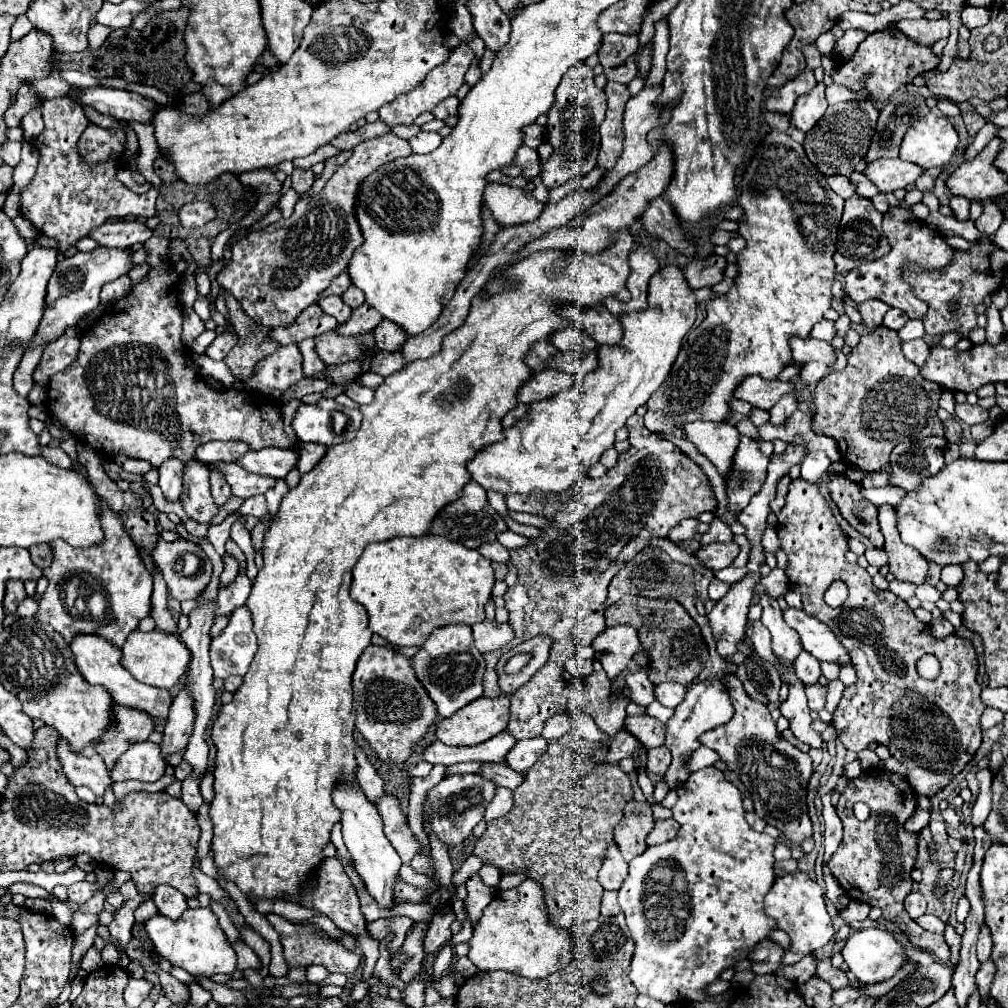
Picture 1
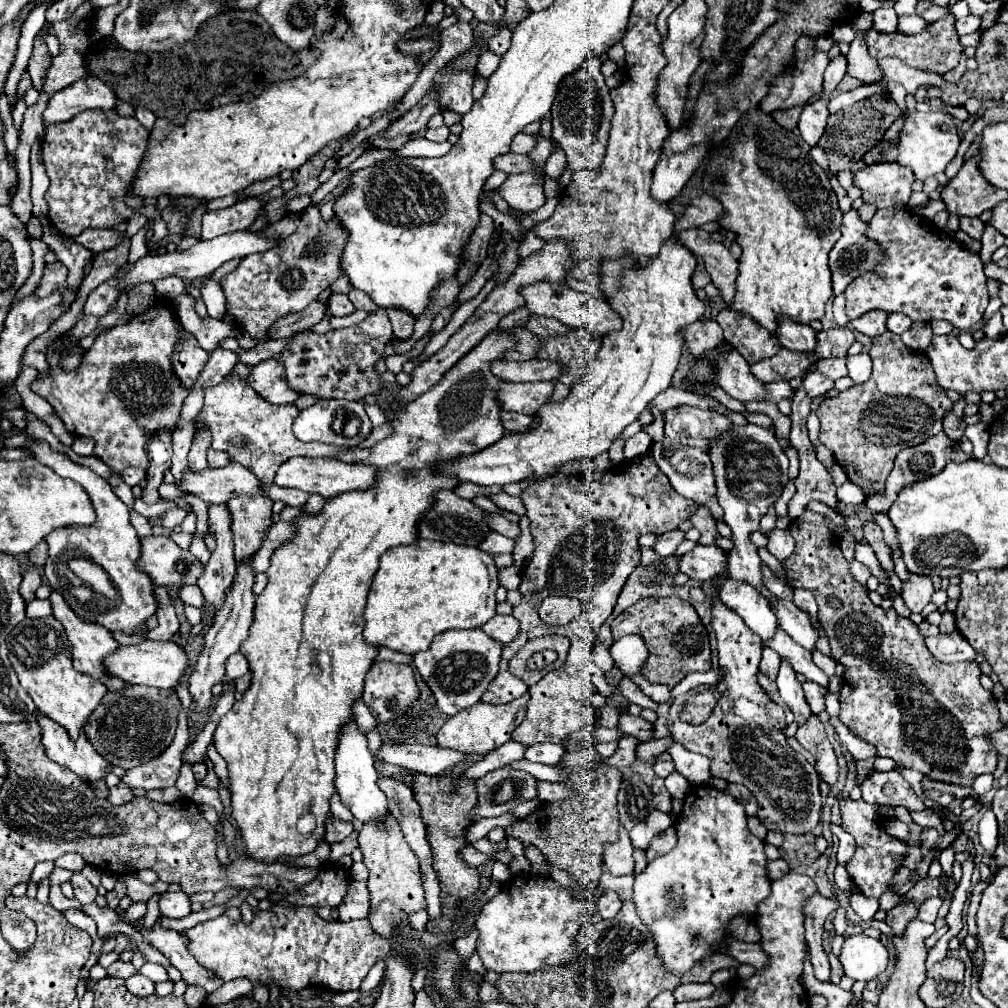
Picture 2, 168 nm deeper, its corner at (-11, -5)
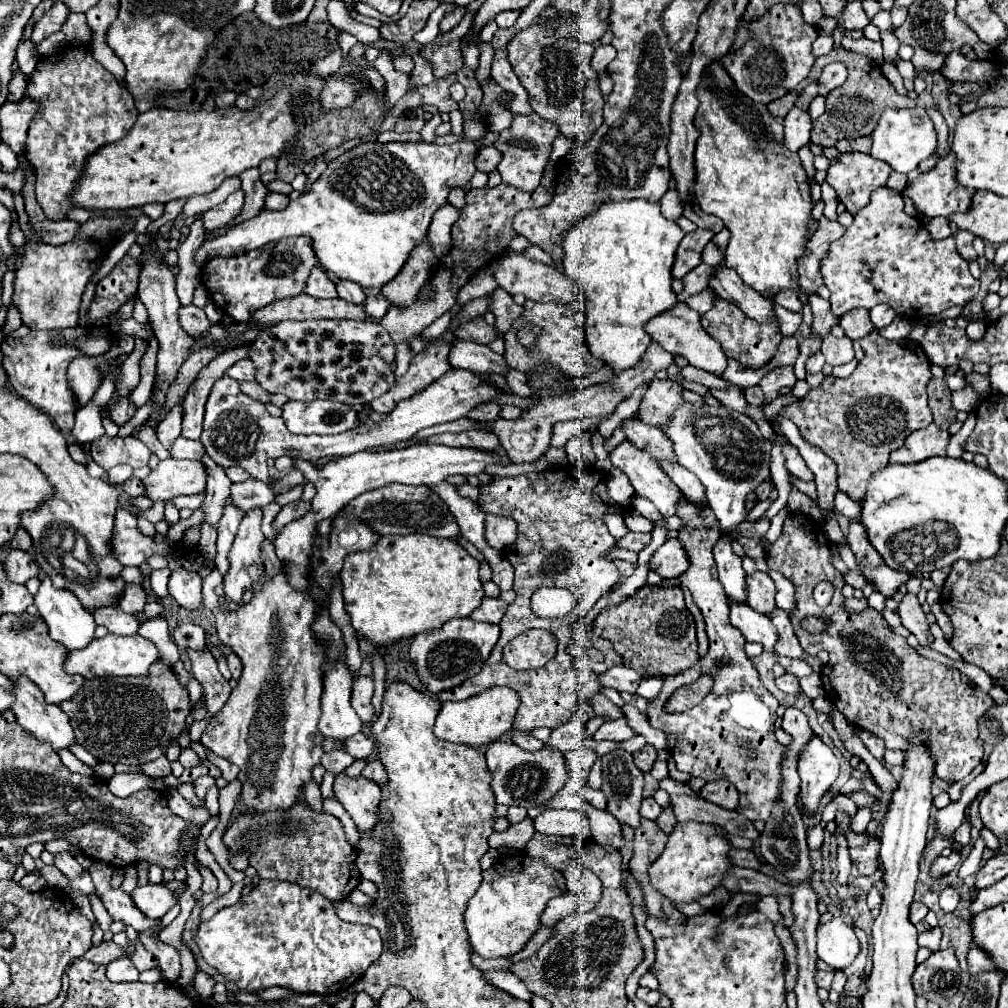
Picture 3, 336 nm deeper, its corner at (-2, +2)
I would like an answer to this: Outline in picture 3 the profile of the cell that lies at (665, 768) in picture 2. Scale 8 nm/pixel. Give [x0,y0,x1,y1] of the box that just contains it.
[633,745,657,771]

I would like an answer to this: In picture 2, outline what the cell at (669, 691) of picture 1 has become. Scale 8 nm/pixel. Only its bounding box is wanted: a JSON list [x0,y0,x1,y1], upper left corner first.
[632,674,670,702]

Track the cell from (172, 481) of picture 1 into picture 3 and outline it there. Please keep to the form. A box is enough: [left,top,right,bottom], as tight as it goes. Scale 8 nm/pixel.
[157,401,183,449]

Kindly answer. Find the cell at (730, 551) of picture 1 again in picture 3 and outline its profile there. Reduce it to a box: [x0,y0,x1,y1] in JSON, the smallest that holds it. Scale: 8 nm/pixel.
[651,537,687,577]

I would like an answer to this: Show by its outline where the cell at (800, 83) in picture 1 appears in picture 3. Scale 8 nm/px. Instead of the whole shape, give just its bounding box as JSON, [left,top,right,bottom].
[721,5,817,103]

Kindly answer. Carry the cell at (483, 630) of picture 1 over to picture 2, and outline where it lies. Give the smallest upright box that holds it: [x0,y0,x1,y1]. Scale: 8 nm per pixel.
[482,614,518,644]

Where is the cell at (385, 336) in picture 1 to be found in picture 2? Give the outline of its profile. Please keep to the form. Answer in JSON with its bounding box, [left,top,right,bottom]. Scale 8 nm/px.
[388,308,414,340]

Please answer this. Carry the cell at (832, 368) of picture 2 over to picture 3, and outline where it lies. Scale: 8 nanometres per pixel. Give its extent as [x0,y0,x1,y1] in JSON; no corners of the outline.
[821,335,855,367]

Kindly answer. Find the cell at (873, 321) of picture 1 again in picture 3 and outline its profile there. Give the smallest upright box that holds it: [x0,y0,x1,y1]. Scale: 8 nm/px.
[839,309,875,339]

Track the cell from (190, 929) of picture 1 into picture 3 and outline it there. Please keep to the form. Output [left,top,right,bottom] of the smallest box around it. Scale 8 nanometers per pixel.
[195,881,383,995]

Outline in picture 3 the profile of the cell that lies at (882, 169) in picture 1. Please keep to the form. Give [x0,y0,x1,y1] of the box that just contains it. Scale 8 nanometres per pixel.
[827,153,891,215]

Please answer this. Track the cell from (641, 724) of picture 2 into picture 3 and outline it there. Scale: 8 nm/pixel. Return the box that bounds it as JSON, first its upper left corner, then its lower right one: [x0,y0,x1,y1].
[589,693,623,719]

